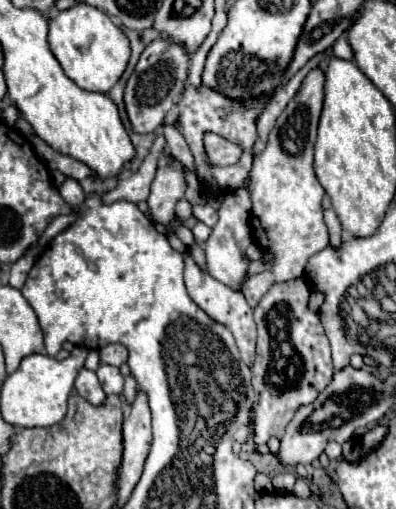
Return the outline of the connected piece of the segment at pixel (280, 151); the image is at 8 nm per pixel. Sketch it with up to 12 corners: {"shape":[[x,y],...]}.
{"shape":[[308,72],[254,158],[252,238],[276,256],[250,276],[252,308],[328,246],[312,168],[324,106]]}

